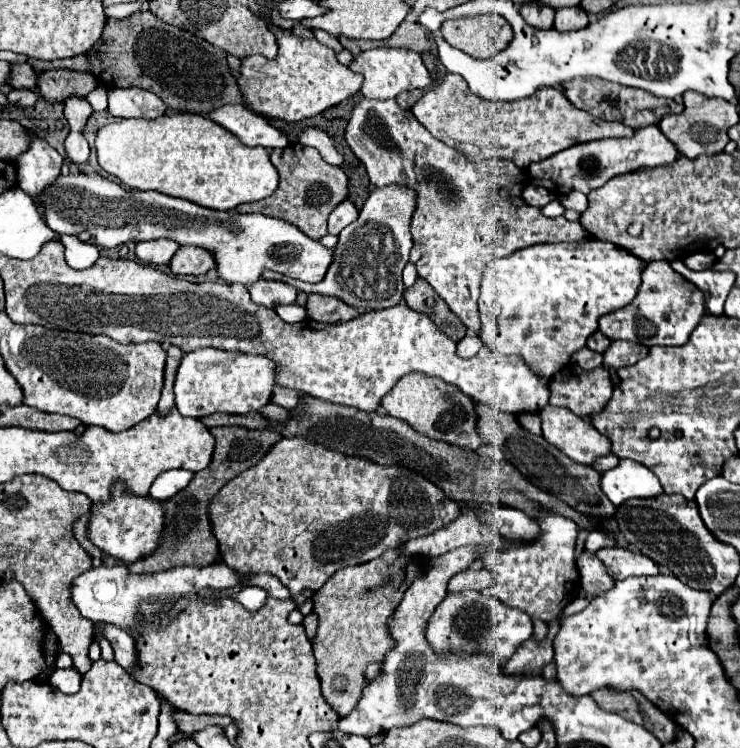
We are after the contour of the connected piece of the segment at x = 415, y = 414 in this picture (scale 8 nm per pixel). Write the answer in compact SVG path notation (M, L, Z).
M407 373L403 375L395 387L383 397L381 407L403 421L407 421L415 431L433 437L443 439L451 445L477 449L483 445L481 437L477 435L477 413L475 413L475 401L467 395L463 395L455 385L449 385L437 377L427 377L423 373Z

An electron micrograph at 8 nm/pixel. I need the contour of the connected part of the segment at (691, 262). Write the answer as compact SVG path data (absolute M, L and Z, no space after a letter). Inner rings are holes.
M693 253L683 263L693 271L703 271L715 263L715 255L713 253L711 255L709 253Z

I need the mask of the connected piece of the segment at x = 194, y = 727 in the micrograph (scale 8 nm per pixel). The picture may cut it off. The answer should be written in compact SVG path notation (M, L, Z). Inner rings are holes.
M175 711L173 715L173 721L177 725L179 731L199 731L199 729L205 729L209 725L231 725L231 719L227 717L219 717L219 715L187 715L183 711Z

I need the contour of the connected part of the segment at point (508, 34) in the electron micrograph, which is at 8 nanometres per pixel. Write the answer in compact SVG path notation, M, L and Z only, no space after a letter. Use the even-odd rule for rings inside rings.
M499 13L449 19L441 25L449 45L479 59L489 59L513 39L511 25Z

